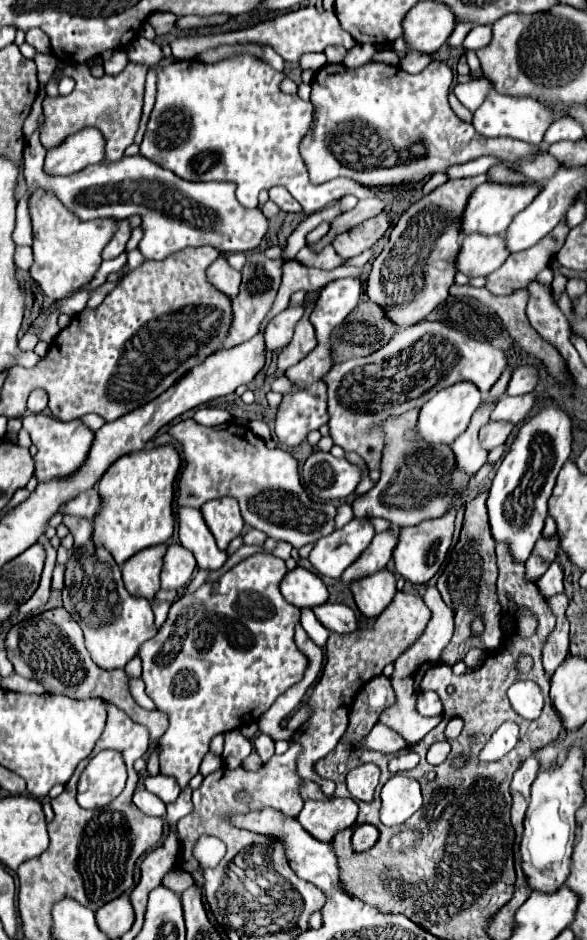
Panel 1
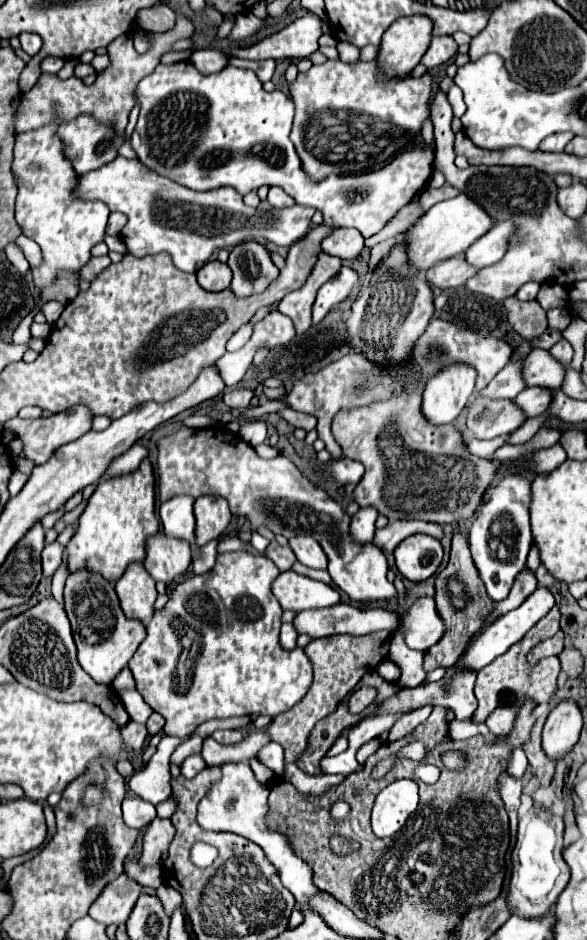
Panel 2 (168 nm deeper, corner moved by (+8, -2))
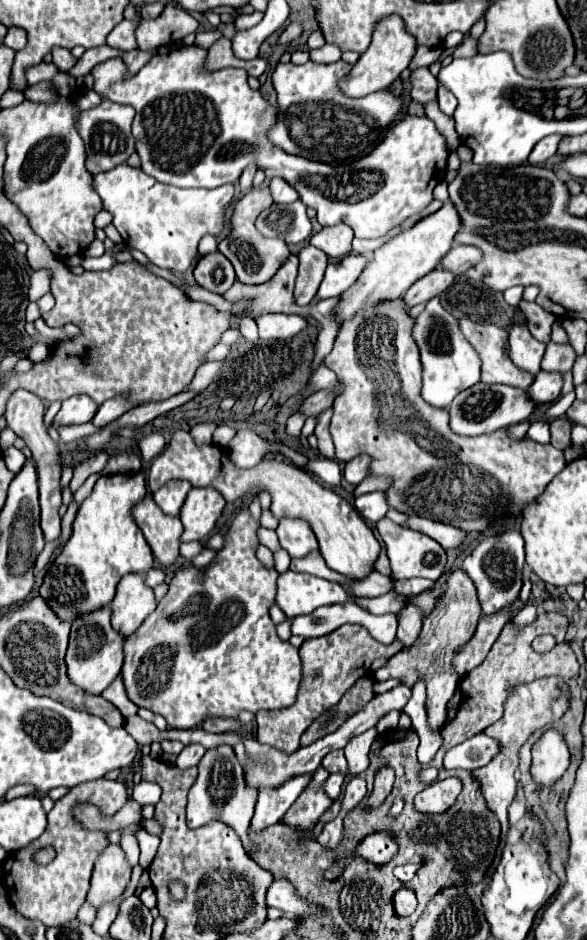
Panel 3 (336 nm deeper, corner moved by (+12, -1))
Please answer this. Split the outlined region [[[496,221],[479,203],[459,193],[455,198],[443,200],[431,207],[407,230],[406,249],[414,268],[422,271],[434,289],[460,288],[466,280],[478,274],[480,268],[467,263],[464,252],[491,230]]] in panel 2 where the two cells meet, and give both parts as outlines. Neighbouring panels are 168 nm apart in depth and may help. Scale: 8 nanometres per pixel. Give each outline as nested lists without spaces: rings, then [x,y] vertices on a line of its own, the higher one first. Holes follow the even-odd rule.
[[[459,193],[450,200],[438,202],[407,230],[405,241],[409,261],[414,268],[425,273],[439,261],[464,255],[467,248],[487,234],[495,223],[495,219],[483,209],[483,206],[466,197],[464,193]]]
[[[462,255],[439,261],[424,274],[427,283],[431,283],[434,289],[446,290],[466,285],[466,280],[473,278],[479,270],[477,266],[467,263],[467,259]]]

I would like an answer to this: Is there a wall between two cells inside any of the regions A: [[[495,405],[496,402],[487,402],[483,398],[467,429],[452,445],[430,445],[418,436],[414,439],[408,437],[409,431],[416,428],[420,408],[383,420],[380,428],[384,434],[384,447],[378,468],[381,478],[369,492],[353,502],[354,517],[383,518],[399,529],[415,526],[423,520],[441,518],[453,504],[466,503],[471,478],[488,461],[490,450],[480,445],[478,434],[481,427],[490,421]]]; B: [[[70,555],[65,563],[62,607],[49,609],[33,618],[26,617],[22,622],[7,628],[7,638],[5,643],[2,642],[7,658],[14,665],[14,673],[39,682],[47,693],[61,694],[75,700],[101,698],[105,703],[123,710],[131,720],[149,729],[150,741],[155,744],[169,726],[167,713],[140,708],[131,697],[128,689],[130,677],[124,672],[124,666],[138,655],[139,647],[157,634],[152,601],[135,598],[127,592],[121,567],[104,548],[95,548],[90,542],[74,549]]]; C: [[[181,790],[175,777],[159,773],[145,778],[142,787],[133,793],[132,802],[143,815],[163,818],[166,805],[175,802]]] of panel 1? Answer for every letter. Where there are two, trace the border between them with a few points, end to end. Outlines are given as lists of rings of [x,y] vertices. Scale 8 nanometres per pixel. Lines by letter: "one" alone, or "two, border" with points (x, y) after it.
A: two, border (452, 445), (451, 448), (456, 465), (461, 470), (472, 475)
B: two, border (61, 607), (80, 627), (90, 659), (99, 668), (123, 669)
C: two, border (142, 787), (154, 793), (165, 805)

